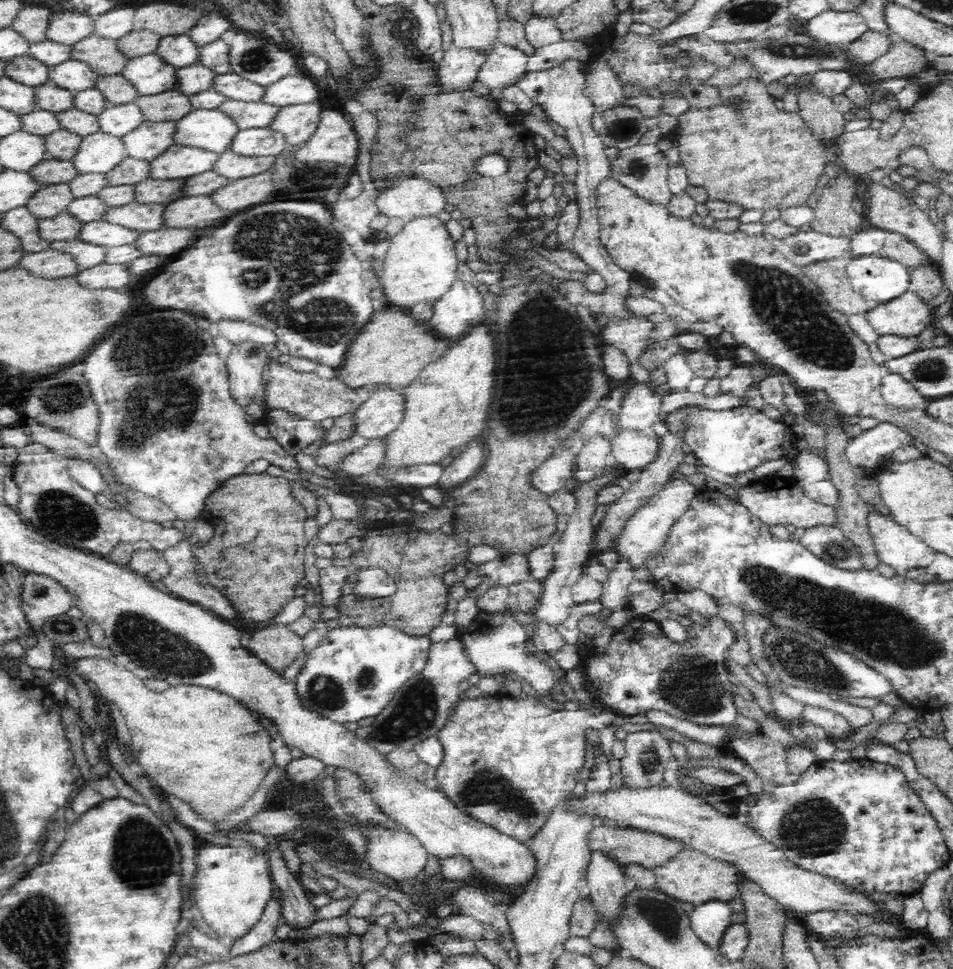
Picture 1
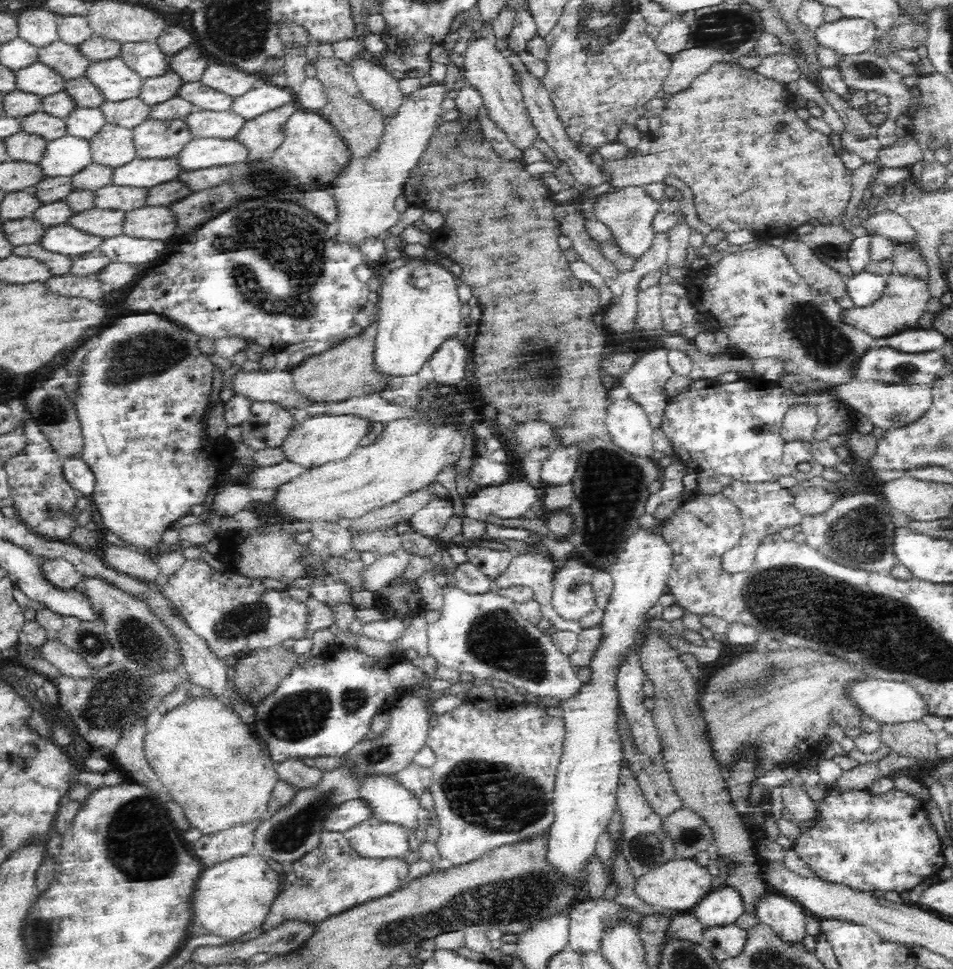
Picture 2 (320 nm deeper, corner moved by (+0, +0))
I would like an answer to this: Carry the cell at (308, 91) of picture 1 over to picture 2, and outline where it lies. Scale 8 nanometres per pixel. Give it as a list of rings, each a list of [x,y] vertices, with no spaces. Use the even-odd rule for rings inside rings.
[[[261,78],[254,90],[246,92],[242,96],[236,97],[232,104],[232,111],[252,120],[255,116],[260,116],[270,110],[276,110],[285,104],[295,101],[295,93],[287,86],[276,86],[270,79]]]

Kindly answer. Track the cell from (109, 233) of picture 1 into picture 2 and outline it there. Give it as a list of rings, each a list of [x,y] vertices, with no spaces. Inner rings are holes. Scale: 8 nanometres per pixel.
[[[70,223],[48,227],[41,245],[54,252],[68,255],[85,255],[100,247],[105,238],[76,228]]]

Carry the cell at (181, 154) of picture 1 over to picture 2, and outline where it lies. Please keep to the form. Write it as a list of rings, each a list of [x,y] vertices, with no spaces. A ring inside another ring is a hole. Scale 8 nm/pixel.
[[[138,157],[126,166],[115,168],[114,185],[152,188],[157,184],[178,179],[180,172],[180,157]]]

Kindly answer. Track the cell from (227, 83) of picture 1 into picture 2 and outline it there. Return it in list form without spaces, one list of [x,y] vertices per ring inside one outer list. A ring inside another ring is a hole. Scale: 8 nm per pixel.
[[[202,81],[185,82],[180,86],[177,95],[194,103],[199,109],[222,112],[232,109],[235,98],[220,90],[216,90]]]

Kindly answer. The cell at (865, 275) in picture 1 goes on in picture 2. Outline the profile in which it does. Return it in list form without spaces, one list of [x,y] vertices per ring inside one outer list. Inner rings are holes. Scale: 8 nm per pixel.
[[[865,269],[846,278],[846,288],[856,308],[864,308],[878,300],[887,284],[886,276]]]

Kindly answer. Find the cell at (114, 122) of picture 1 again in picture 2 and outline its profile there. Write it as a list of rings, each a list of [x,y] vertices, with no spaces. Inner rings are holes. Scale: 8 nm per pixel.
[[[76,108],[66,119],[68,134],[90,140],[106,126],[106,115],[98,108]]]

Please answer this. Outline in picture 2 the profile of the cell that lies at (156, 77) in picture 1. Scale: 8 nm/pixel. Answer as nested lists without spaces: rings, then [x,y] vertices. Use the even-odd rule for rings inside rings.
[[[120,57],[93,62],[86,78],[112,102],[138,98],[145,80]]]

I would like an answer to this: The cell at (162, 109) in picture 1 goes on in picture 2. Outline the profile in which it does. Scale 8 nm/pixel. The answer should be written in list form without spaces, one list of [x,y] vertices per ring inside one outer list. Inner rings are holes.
[[[138,97],[118,102],[104,101],[99,107],[106,115],[106,122],[128,129],[136,129],[149,120],[152,105]]]

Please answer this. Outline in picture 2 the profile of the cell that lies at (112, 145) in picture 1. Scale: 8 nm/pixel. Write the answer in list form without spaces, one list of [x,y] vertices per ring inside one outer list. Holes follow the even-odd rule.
[[[72,135],[48,141],[45,158],[38,162],[44,176],[72,177],[93,162],[90,141]]]

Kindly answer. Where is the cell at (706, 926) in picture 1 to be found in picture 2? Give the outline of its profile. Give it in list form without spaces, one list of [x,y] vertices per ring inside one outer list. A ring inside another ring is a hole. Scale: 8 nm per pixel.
[[[718,883],[693,909],[702,926],[708,929],[734,924],[745,912],[738,892],[722,883]]]

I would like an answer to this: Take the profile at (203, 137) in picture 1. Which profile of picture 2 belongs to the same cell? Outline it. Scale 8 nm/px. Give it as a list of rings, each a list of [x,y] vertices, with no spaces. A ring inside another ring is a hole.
[[[150,117],[145,124],[134,129],[134,137],[138,157],[159,159],[178,157],[179,152],[182,152],[187,144],[193,140],[193,132],[189,129],[186,120],[156,120]]]

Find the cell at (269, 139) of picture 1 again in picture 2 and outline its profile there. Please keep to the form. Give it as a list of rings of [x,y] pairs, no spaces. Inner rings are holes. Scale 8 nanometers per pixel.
[[[235,138],[193,139],[179,152],[180,167],[184,170],[206,168],[218,165],[234,165],[248,161],[250,149]]]

